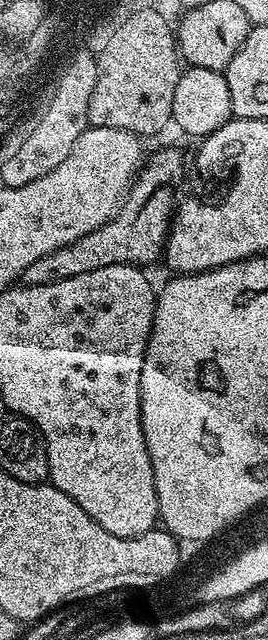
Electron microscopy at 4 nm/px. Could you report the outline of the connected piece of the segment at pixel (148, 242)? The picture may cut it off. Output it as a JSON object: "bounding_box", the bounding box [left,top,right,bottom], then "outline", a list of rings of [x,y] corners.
{"bounding_box":[20,147,185,286],"outline":[[[175,147],[157,150],[150,158],[148,155],[107,224],[55,252],[47,252],[47,256],[35,260],[21,273],[20,281],[26,286],[55,284],[59,280],[71,280],[71,276],[83,276],[83,272],[95,272],[95,268],[107,268],[111,264],[149,268],[156,258],[158,261],[165,253],[165,241],[169,239],[169,227],[175,213],[173,186],[180,184],[184,174],[185,166]]]}

